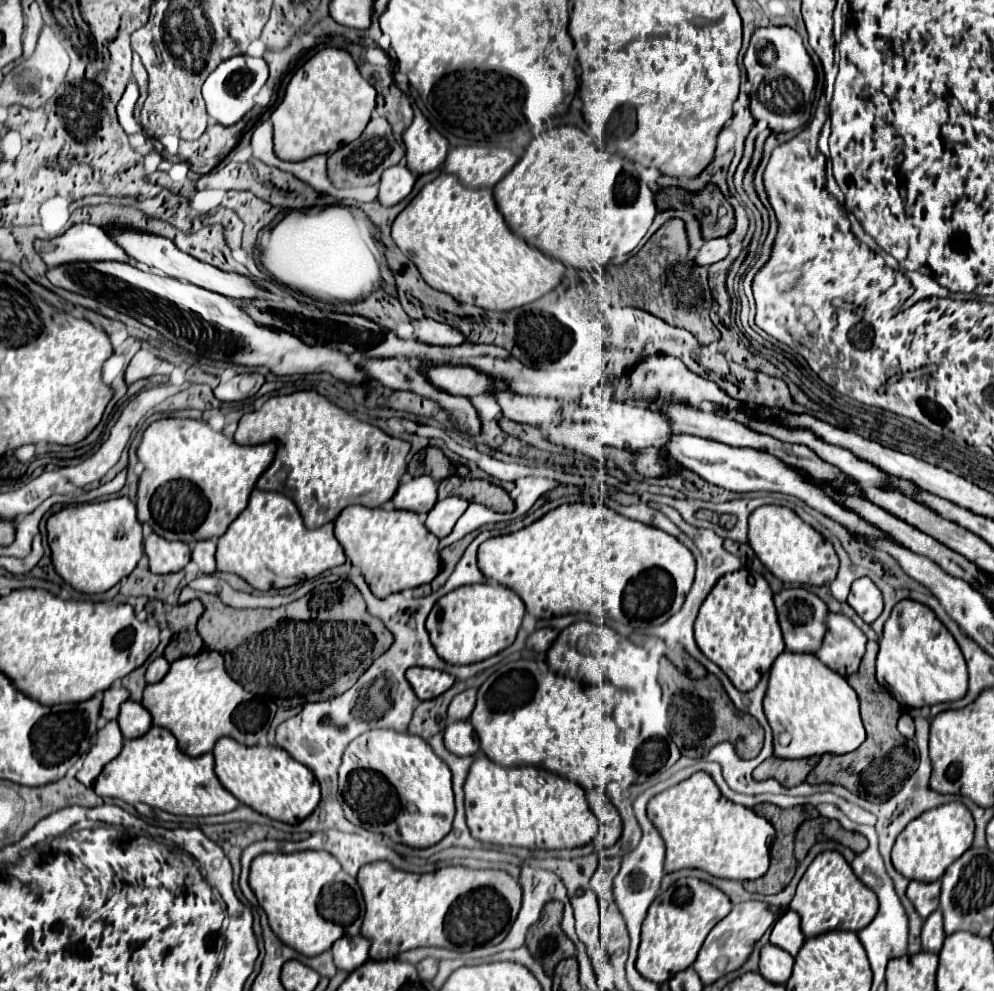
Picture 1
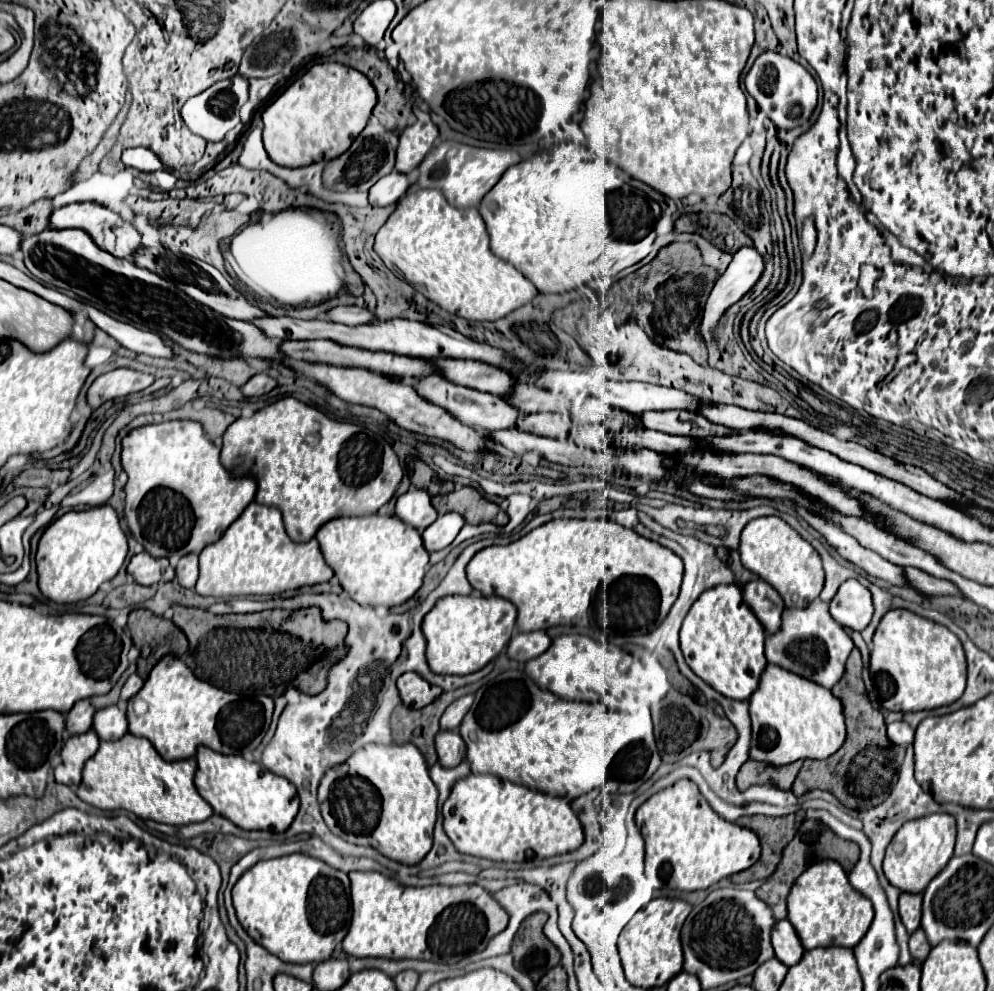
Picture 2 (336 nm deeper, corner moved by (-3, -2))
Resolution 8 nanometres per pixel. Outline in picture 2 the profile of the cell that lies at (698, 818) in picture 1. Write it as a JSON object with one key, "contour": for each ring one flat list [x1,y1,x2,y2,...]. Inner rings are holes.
{"contour":[[678,780,674,786,664,788,646,800,636,812,636,824,642,830,646,842,646,878,654,888,668,886,676,890,706,890,736,872,748,870,758,862,762,854,758,836,752,830,714,814,692,780]]}

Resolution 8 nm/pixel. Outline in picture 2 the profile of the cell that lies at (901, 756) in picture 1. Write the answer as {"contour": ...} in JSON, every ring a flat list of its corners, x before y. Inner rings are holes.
{"contour":[[858,648,852,650,846,674,842,680,832,688,832,694,842,700,844,704,844,716,846,716,846,744,832,756,832,760,804,760,804,766,792,786,792,792,796,796,802,796,814,788,830,790,844,806,854,810,866,810,886,800,890,794,894,776,896,776,896,756,894,746,890,744,890,738,886,734,886,722,880,710,872,708,870,698,866,694,864,682,862,682,862,654],[854,752,854,754,852,754],[830,764,834,764,834,770,830,772]]}

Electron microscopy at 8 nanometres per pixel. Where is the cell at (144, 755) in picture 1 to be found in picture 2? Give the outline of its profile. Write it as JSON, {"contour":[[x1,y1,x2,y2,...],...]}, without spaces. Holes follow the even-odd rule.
{"contour":[[126,734,116,742,102,742,102,748,86,762,82,772,82,784,78,788,80,800,102,808,102,810,128,810,138,818,150,818,162,824,182,826,192,822,208,820,214,810,198,794,194,786,196,760,174,760,166,762,150,740]]}

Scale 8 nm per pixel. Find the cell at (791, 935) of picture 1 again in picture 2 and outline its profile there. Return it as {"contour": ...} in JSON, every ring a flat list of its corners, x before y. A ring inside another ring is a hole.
{"contour":[[778,920,772,928,772,946,776,952,776,958,780,962,784,962,786,966,794,966,802,954,804,954,804,946,800,944,800,938,794,930,794,926,790,924,790,920]]}

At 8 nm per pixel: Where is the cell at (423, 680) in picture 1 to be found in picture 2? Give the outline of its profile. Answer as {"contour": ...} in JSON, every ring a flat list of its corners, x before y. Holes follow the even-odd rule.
{"contour":[[416,672,402,674,398,678,398,690,400,690,402,702,406,706,410,706,410,708,416,708,416,710,428,706,430,702,434,702,442,694,442,688,440,686,434,686,434,684,426,682]]}

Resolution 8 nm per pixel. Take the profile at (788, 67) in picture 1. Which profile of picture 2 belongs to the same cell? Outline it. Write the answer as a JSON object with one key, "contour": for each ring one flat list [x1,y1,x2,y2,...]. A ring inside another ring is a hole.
{"contour":[[768,50,756,58,756,62,752,64,750,72,744,78,744,84,748,94,758,102,758,108,778,128,786,128,786,130,808,122,818,102,818,84,810,76,810,72,802,64,774,50]]}

